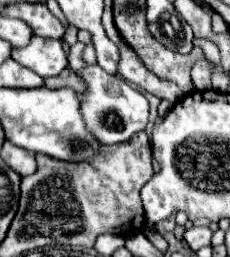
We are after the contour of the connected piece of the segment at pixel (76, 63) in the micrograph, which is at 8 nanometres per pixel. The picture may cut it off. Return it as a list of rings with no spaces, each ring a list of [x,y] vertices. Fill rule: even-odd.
[[[77,41],[72,47],[68,55],[68,61],[72,70],[81,70],[86,67],[86,63],[82,58],[82,52],[85,48],[85,44]]]

